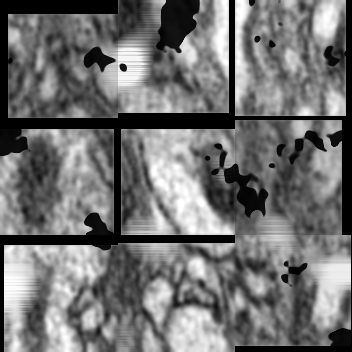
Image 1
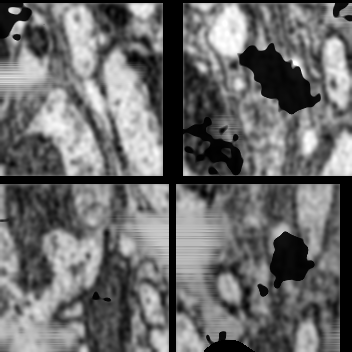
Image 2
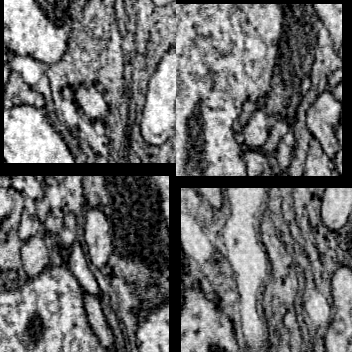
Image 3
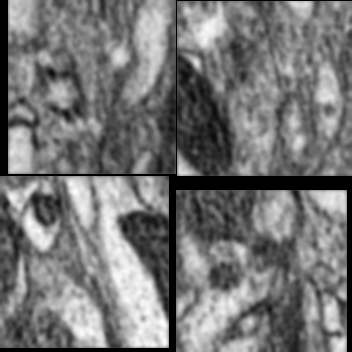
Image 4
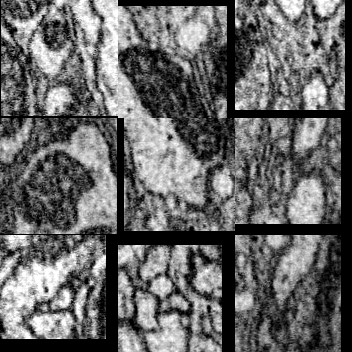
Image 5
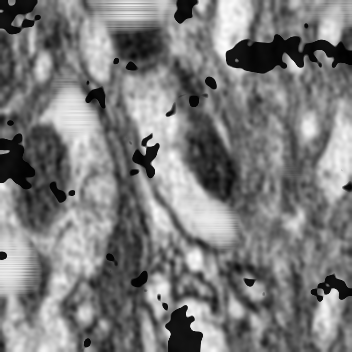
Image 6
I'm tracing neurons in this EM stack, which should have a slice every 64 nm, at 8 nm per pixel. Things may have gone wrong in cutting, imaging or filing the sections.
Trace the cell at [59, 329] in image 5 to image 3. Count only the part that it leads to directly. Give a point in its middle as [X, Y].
[257, 133]

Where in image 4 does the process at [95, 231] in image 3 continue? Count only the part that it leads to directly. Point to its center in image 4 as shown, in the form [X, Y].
[80, 193]

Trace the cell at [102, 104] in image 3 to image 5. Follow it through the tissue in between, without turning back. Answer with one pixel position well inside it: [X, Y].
[214, 275]

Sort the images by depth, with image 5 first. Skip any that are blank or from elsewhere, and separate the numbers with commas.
5, 4, 2, 6, 1, 3

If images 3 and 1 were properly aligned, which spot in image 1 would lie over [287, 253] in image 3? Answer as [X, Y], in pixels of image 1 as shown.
[277, 63]

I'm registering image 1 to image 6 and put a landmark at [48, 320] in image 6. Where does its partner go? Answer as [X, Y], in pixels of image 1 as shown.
[51, 329]

